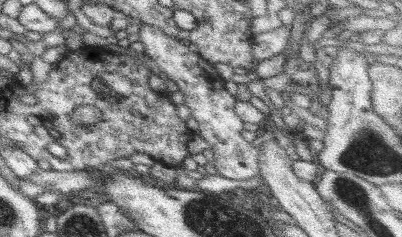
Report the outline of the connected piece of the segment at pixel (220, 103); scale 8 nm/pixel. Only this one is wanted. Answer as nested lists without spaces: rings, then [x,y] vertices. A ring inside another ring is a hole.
[[[140,25],[137,32],[138,41],[144,46],[143,52],[166,75],[178,91],[184,94],[184,103],[189,107],[189,115],[198,123],[199,135],[212,146],[212,160],[208,162],[208,172],[226,177],[226,179],[250,179],[259,175],[257,163],[259,146],[252,145],[240,136],[241,119],[234,113],[234,96],[224,90],[225,81],[218,76],[211,64],[203,60],[197,53],[190,52],[180,44],[180,40],[163,34],[157,27]]]

